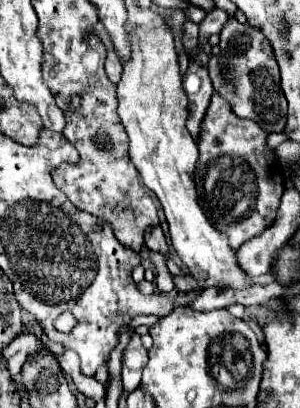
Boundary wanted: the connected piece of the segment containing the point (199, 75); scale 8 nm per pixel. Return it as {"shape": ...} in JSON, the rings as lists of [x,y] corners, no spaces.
{"shape":[[[190,59],[188,70],[182,75],[182,87],[188,98],[188,109],[190,109],[186,127],[190,135],[198,141],[200,123],[204,119],[204,111],[208,109],[210,97],[214,93],[212,81],[208,77],[208,69],[202,67],[196,59]]]}

